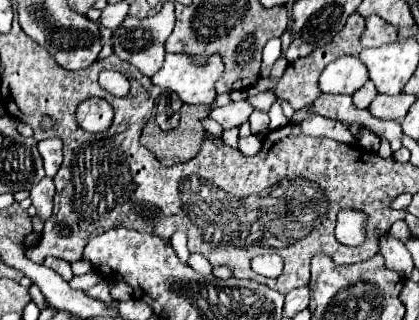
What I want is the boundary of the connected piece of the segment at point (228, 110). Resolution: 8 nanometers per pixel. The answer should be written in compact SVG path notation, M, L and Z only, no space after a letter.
M235 102L223 108L213 108L211 110L211 118L217 120L223 130L231 130L235 126L241 126L249 120L251 116L251 104L249 102Z

